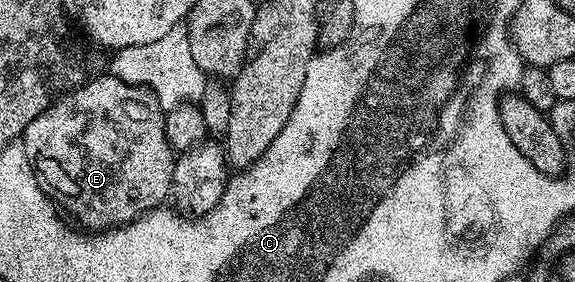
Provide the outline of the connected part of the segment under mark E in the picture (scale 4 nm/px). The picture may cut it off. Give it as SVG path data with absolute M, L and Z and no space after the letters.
M113 75L88 78L78 88L64 92L45 111L25 126L21 143L42 187L56 197L64 196L79 208L92 208L111 226L130 222L158 207L172 191L177 153L165 134L164 109L147 88L127 84Z

